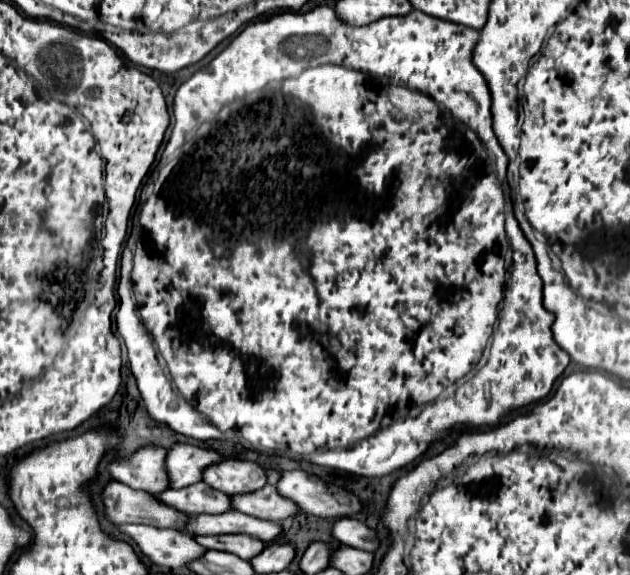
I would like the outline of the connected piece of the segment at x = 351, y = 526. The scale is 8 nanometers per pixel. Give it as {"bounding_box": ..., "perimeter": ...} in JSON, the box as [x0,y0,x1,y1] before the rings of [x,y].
{"bounding_box":[332,518,378,552],"perimeter":[[[338,518],[332,524],[332,536],[352,548],[360,548],[360,550],[370,550],[374,552],[378,548],[378,540],[376,534],[360,520],[356,518]]]}

